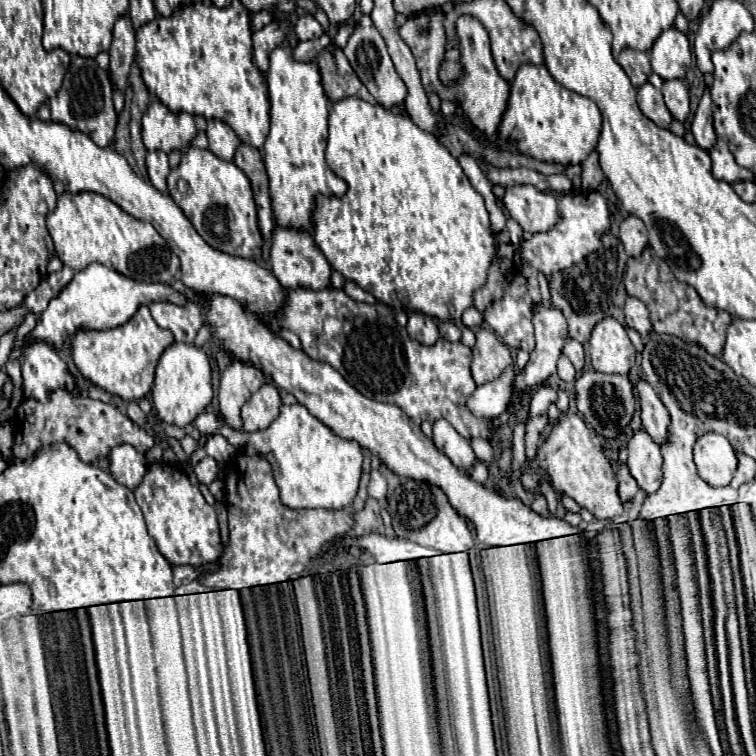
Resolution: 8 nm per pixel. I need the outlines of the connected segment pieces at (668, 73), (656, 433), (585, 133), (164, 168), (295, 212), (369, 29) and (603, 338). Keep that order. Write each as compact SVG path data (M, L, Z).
M676 27L664 31L650 49L650 63L652 71L658 73L664 81L684 79L692 63L688 37L680 33Z
M640 379L636 383L636 389L640 393L640 407L642 407L642 423L646 433L658 443L664 445L670 441L670 415L654 389L650 387L648 381Z
M522 65L512 81L508 109L498 127L498 147L552 163L582 163L596 147L602 115L592 99L582 99L552 79L546 65Z
M152 151L146 155L146 169L148 169L148 177L152 181L152 185L160 191L166 193L166 177L170 173L170 165L168 165L168 157L164 151Z
M280 45L270 55L270 69L266 75L268 99L270 99L270 133L264 143L264 163L269 180L269 193L272 197L272 211L278 225L310 229L310 215L314 207L314 195L344 195L346 183L336 177L324 159L326 139L328 139L328 97L324 95L322 75L316 63L296 61L292 55L292 45Z
M362 15L362 19L356 25L356 31L352 33L352 37L348 39L348 45L344 47L344 55L348 57L354 73L358 75L358 79L366 85L366 89L370 91L370 95L386 109L392 109L396 105L402 105L406 101L408 89L404 85L404 81L400 79L398 71L394 69L394 63L388 55L386 43L380 35L380 31L376 31L376 27L370 21L370 15Z
M604 317L594 327L588 341L588 353L592 367L602 373L628 375L636 363L636 349L626 329L614 317Z

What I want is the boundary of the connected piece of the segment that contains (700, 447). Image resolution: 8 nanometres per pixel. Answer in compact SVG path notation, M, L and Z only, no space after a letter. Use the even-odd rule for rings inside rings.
M706 433L694 445L694 463L700 477L714 485L728 485L736 471L736 453L730 441L720 433Z

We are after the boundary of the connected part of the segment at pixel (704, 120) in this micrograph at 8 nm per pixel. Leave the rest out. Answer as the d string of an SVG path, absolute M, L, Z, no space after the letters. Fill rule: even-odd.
M708 89L700 99L700 105L694 113L694 121L692 121L690 131L692 131L694 141L700 149L710 151L716 145L716 133L714 133L714 127L712 127L712 101L710 101L710 95L708 95Z

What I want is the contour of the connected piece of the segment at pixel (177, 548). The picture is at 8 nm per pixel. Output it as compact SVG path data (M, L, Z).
M166 463L150 465L144 481L134 491L136 501L142 507L144 521L148 525L148 533L156 539L160 553L172 565L204 565L216 561L224 547L220 539L220 531L214 507L206 503L200 489L188 481L188 477Z

